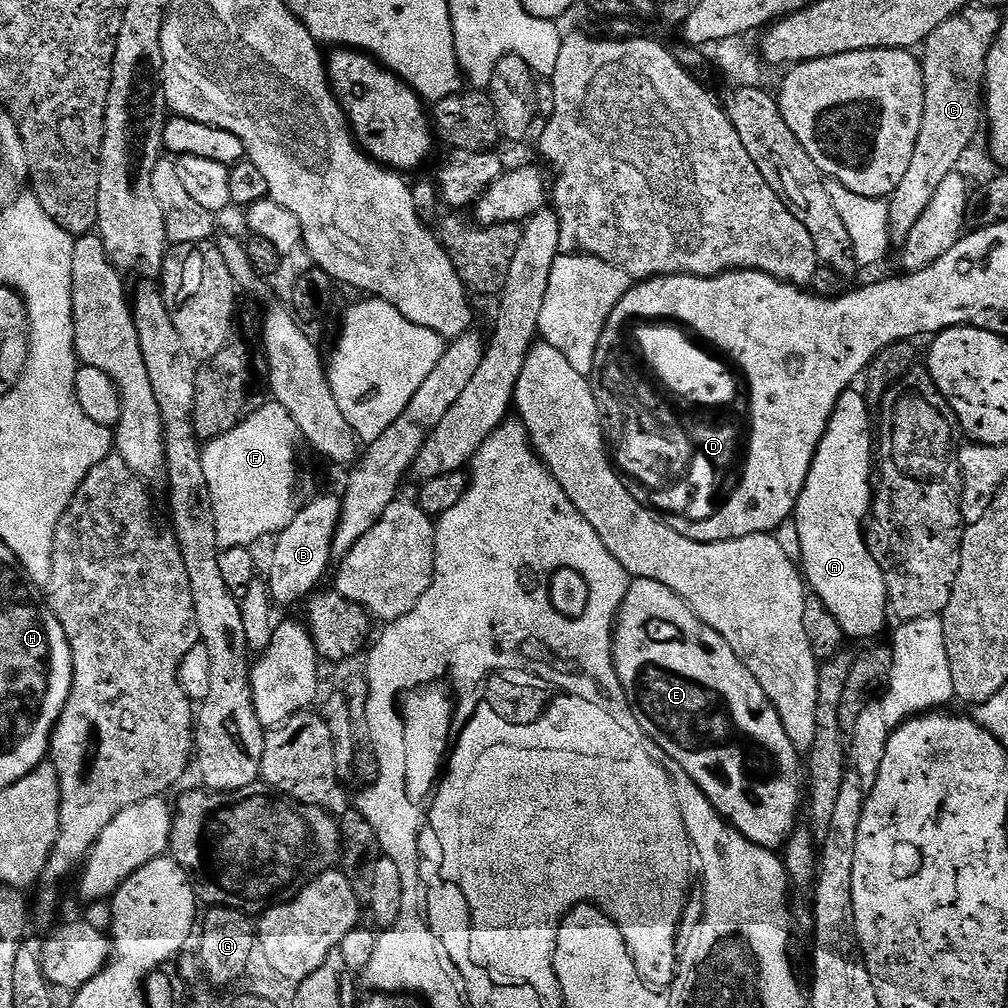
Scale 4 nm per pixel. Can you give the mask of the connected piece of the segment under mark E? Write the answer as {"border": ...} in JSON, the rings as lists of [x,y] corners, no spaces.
{"border":[[[633,579],[616,614],[612,664],[628,695],[634,718],[638,718],[638,726],[690,774],[717,814],[750,842],[763,848],[783,849],[788,837],[797,831],[796,819],[806,800],[802,752],[790,742],[790,734],[786,734],[778,710],[766,698],[766,690],[746,670],[738,654],[730,650],[726,638],[699,620],[690,605],[670,590],[670,586],[662,586],[657,580]]]}

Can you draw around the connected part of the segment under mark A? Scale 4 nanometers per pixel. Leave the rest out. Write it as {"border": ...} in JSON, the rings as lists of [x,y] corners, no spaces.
{"border":[[[858,390],[843,392],[838,398],[826,434],[816,451],[810,474],[796,503],[794,519],[798,538],[802,538],[799,563],[807,587],[822,600],[837,619],[845,637],[871,641],[890,620],[888,587],[878,562],[868,549],[866,532],[862,525],[869,519],[874,503],[874,416],[869,411],[865,393]]]}

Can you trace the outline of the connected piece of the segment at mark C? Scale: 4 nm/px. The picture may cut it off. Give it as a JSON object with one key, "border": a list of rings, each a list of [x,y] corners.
{"border":[[[973,6],[955,12],[938,30],[928,35],[922,45],[924,69],[924,113],[918,130],[918,142],[914,146],[914,158],[898,190],[888,200],[890,210],[890,234],[893,241],[905,242],[922,217],[938,186],[948,174],[955,171],[955,163],[961,157],[976,127],[976,112],[982,108],[982,93],[986,88],[984,75],[988,55],[1000,32],[1002,17],[995,7]]]}

